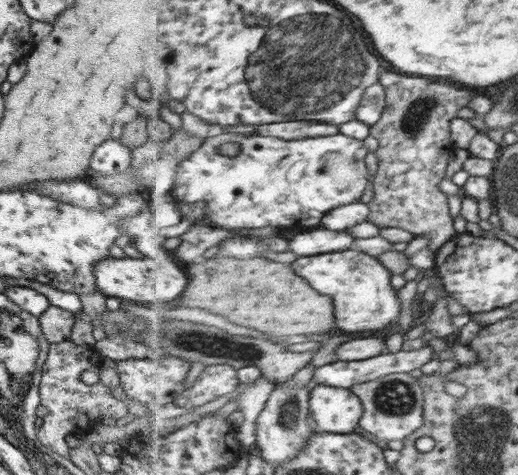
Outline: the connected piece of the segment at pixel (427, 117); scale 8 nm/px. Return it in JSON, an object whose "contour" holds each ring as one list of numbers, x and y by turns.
{"contour":[[383,72,380,84,386,89,386,111,376,125,370,127,370,135,379,142,375,150,379,159,378,173,374,178,374,199,370,206,369,221,379,229,401,228,412,232,415,236,427,236,430,238,428,248,433,252,450,241,457,233,453,228,453,216,447,204,447,195,440,189,444,179,449,158,455,150,452,141,451,121,457,118,457,112,467,107,475,96,469,90,459,90,449,84,433,82,429,78,419,76,405,76,395,72]]}

